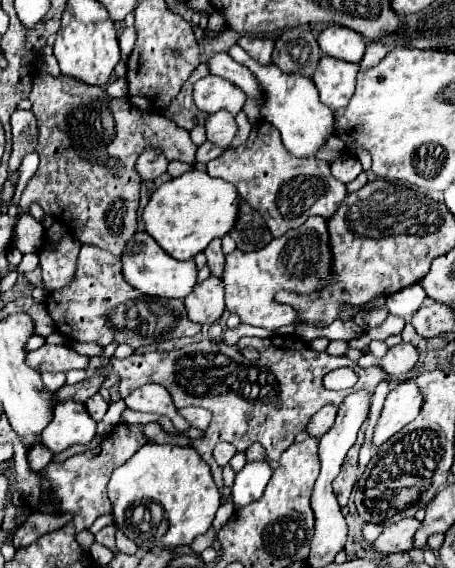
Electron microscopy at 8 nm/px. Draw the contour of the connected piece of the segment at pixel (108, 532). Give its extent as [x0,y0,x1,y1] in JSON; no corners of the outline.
[94,524,116,552]

